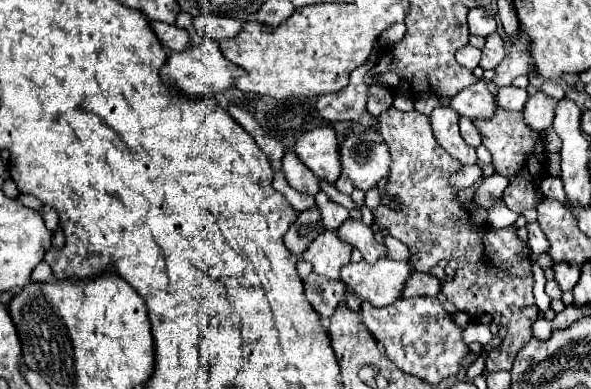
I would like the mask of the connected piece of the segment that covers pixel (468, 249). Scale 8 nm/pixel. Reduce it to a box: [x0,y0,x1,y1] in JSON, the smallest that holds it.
[373,108,539,372]

